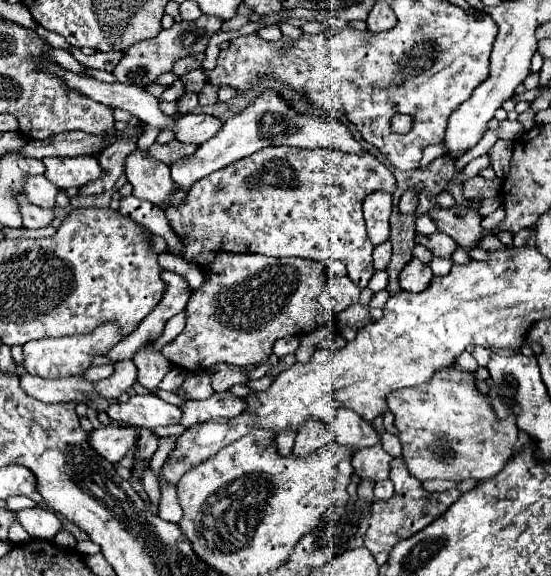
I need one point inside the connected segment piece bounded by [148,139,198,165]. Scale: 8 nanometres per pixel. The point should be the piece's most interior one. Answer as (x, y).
(171, 152)

